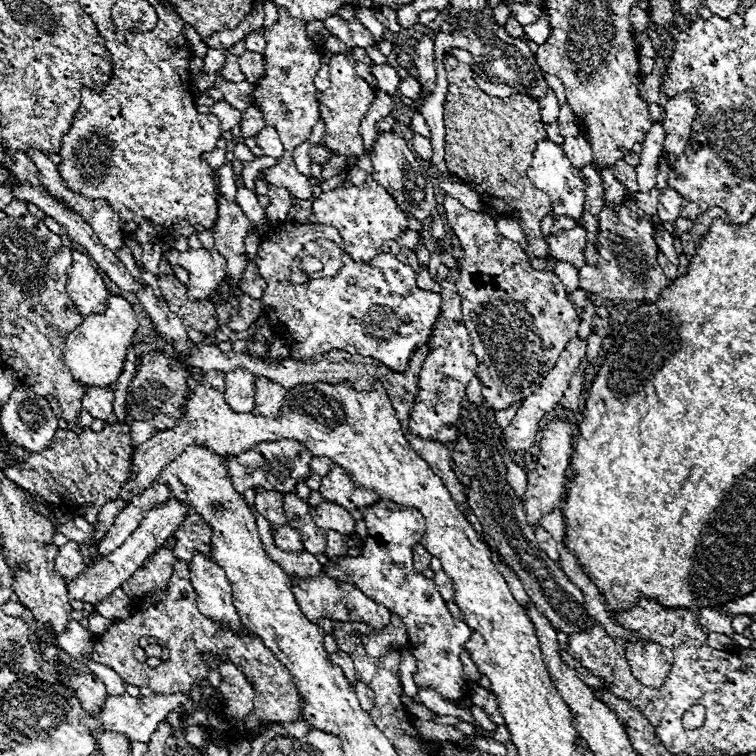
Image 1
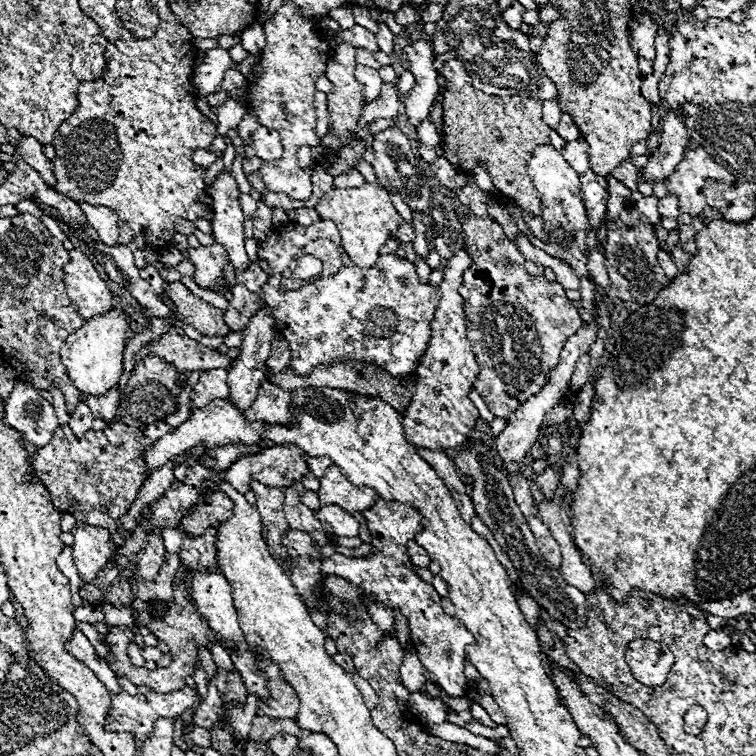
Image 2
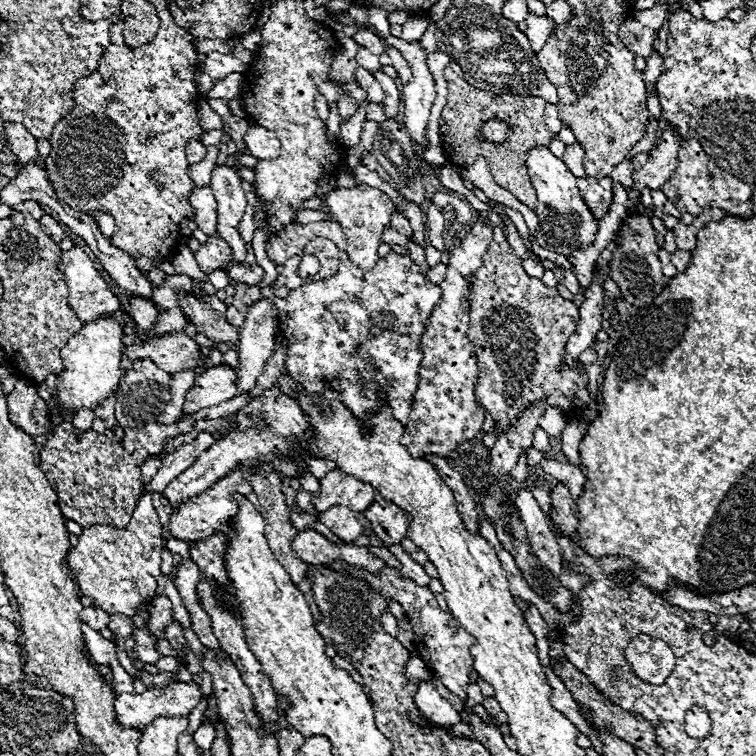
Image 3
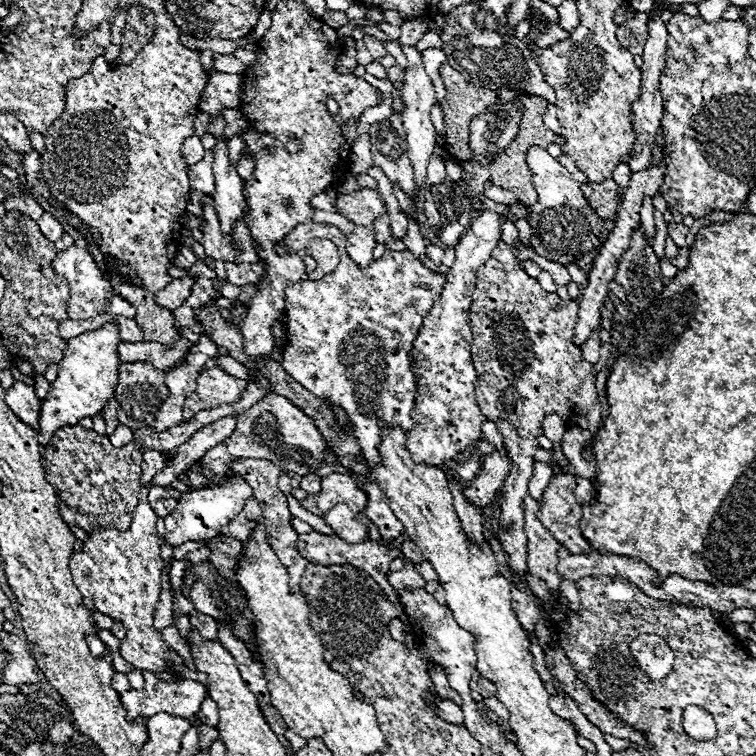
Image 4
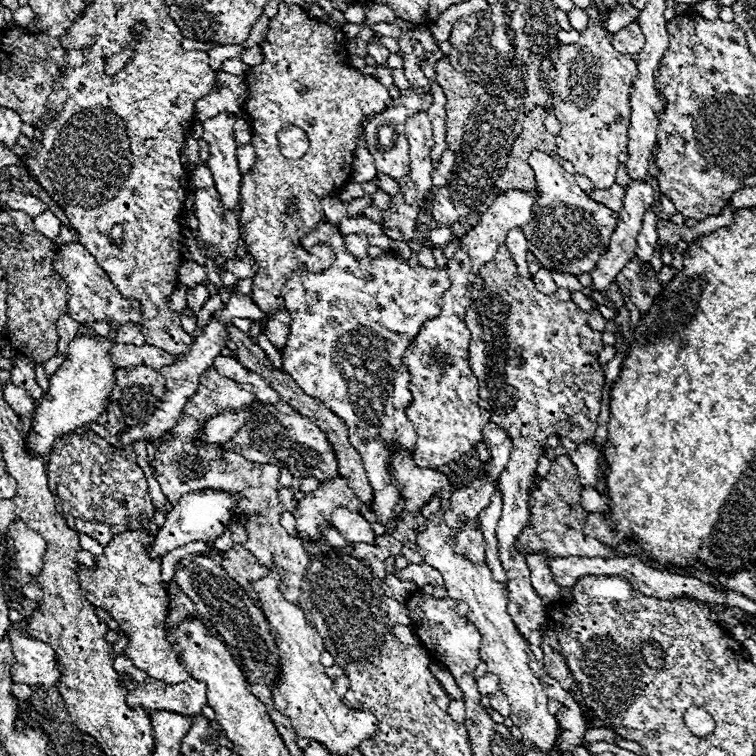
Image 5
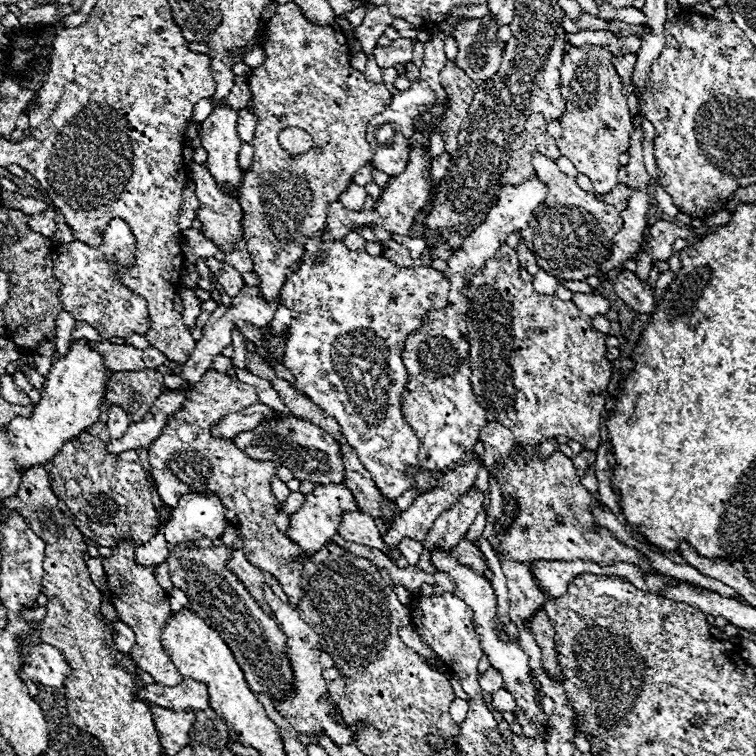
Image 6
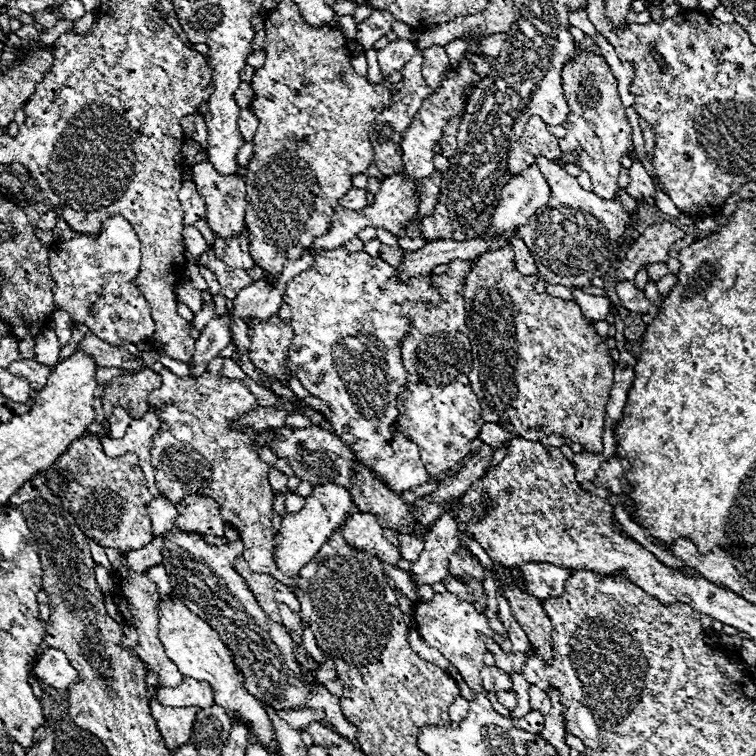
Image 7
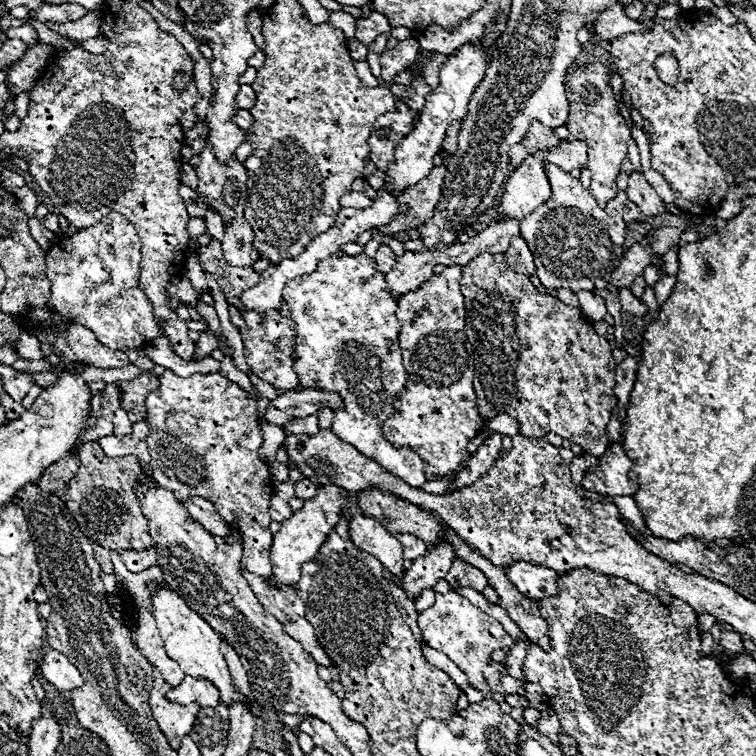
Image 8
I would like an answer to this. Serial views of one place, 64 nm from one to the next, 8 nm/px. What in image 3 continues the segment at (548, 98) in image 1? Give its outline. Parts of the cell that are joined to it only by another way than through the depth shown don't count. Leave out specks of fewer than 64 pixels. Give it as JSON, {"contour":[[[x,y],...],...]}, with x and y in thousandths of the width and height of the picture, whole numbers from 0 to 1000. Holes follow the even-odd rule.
{"contour":[[[722,138],[722,167],[733,175],[733,177],[738,177],[741,175],[741,169],[743,169],[743,161],[738,159],[738,143],[735,143],[735,138]]]}

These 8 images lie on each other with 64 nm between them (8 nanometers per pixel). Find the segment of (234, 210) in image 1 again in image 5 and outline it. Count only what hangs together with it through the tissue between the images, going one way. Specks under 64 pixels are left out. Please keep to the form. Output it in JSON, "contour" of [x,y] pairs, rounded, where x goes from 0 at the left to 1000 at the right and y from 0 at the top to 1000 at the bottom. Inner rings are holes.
{"contour":[[[304,148],[286,151],[283,156],[275,156],[267,169],[267,185],[275,188],[278,209],[272,212],[272,220],[278,222],[278,230],[283,235],[283,246],[288,249],[288,257],[294,262],[294,270],[299,275],[312,275],[317,262],[317,225],[312,214],[312,185],[310,185],[310,161],[312,153]]]}

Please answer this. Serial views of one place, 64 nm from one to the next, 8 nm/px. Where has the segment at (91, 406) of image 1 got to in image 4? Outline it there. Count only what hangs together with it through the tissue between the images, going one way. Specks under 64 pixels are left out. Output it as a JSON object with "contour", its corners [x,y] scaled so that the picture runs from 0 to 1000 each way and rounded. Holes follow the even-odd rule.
{"contour":[[[146,526],[146,532],[138,537],[138,542],[132,545],[135,548],[135,553],[140,556],[140,577],[148,577],[151,574],[151,569],[153,569],[153,563],[159,561],[156,558],[156,548],[155,540],[157,534],[151,529],[151,526]]]}

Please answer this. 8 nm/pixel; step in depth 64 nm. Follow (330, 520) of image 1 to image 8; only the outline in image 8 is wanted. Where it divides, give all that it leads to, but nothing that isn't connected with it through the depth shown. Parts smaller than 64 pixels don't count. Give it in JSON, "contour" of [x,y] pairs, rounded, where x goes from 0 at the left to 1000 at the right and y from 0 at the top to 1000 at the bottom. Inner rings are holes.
{"contour":[[[481,680],[463,685],[463,712],[476,728],[495,733],[516,759],[534,765],[532,720],[500,688]]]}

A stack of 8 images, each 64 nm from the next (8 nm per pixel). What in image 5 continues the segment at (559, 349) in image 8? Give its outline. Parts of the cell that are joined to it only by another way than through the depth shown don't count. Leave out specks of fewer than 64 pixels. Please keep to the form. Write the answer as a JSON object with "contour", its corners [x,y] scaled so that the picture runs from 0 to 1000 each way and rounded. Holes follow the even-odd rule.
{"contour":[[[667,325],[656,333],[651,347],[632,357],[622,386],[624,405],[630,407],[619,407],[614,426],[624,450],[622,484],[632,503],[632,532],[638,542],[648,545],[648,558],[672,569],[680,587],[675,611],[661,635],[667,669],[656,698],[659,735],[672,762],[672,810],[696,849],[701,884],[712,892],[722,921],[749,934],[746,942],[738,939],[733,944],[745,966],[737,985],[742,992],[759,995],[775,968],[775,952],[770,950],[765,929],[720,886],[712,828],[722,820],[722,796],[709,786],[701,751],[696,738],[683,730],[680,712],[696,696],[696,646],[712,614],[712,593],[720,593],[722,579],[741,574],[759,585],[786,582],[799,511],[799,484],[791,481],[791,468],[799,460],[796,439],[780,434],[778,418],[757,397],[743,399],[733,389],[722,392],[709,384],[704,370],[690,368],[683,357],[680,339]]]}

